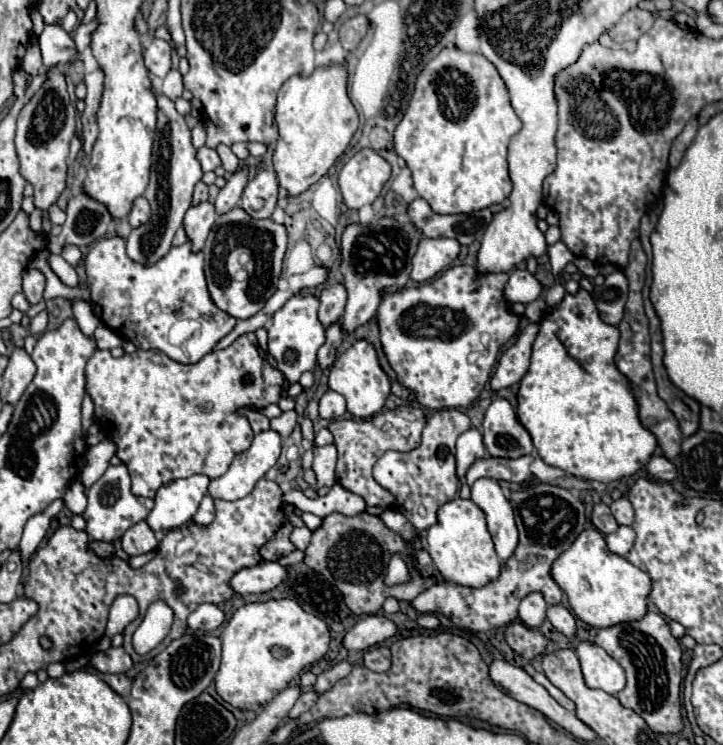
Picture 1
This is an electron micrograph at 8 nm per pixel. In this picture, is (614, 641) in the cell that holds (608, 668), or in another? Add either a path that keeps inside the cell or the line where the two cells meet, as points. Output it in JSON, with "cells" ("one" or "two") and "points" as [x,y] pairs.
{"cells":"two","points":[[594,642],[615,659],[623,668],[623,671],[625,671],[626,687],[617,696]]}

